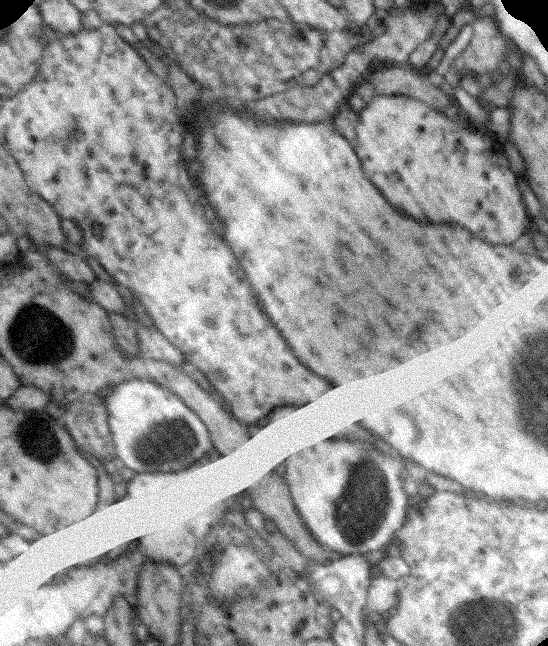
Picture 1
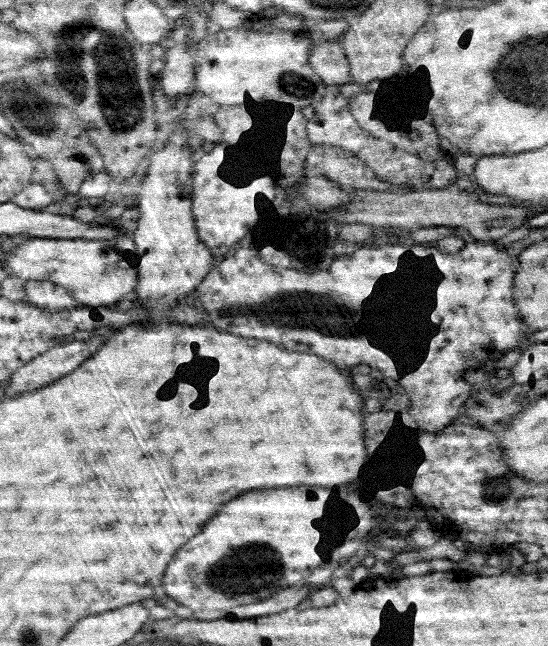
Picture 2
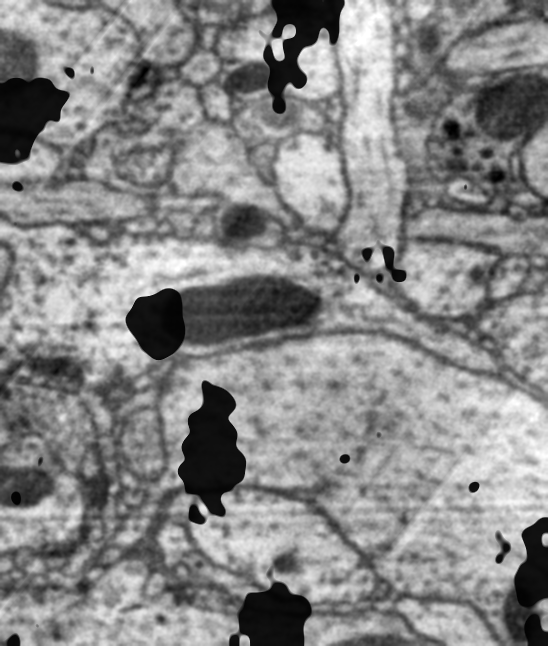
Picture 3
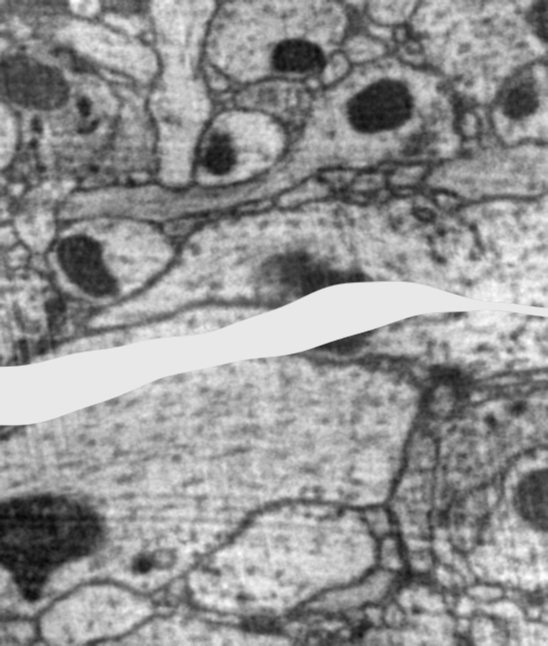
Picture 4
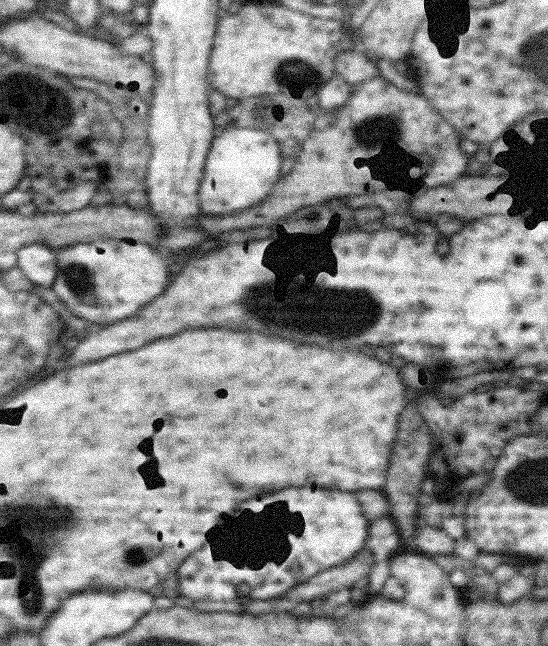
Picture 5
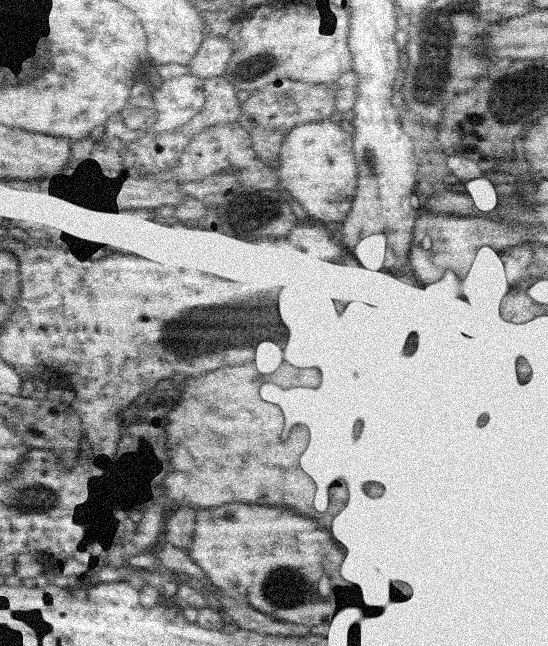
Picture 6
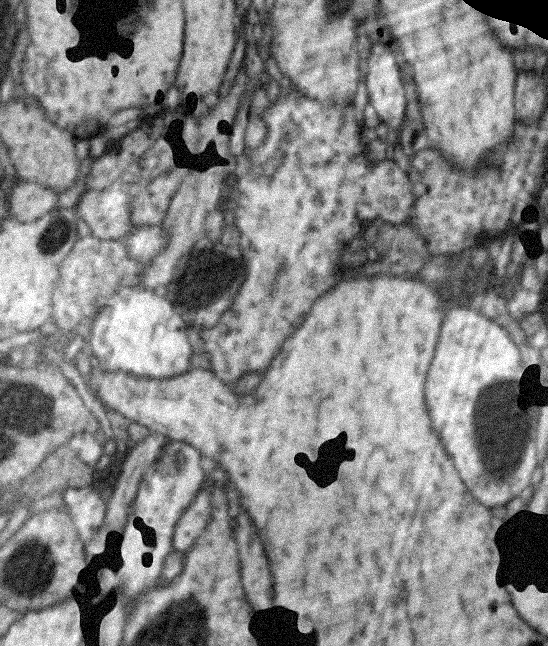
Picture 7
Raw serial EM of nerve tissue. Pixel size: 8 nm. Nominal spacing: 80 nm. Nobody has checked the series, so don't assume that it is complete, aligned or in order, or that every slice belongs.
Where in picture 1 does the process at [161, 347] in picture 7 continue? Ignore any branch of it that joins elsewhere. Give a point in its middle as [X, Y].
[156, 432]

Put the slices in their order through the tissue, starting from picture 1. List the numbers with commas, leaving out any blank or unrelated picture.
1, 4, 5, 3, 6, 2, 7

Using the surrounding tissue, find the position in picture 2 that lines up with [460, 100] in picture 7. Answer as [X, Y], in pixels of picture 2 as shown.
[540, 439]

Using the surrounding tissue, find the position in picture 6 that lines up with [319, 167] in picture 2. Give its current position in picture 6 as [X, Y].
[233, 152]

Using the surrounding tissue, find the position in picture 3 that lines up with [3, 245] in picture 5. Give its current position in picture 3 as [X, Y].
[544, 245]

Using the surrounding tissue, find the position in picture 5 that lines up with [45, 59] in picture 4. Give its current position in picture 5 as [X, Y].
[47, 77]

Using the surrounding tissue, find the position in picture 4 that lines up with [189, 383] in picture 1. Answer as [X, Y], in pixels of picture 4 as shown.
[259, 194]

